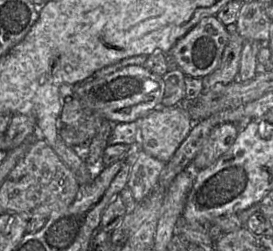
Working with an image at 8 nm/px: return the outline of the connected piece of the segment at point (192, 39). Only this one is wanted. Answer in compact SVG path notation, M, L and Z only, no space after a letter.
M217 16L201 19L186 35L180 38L170 49L171 56L185 76L204 78L211 74L219 65L224 48L228 42L228 31Z

